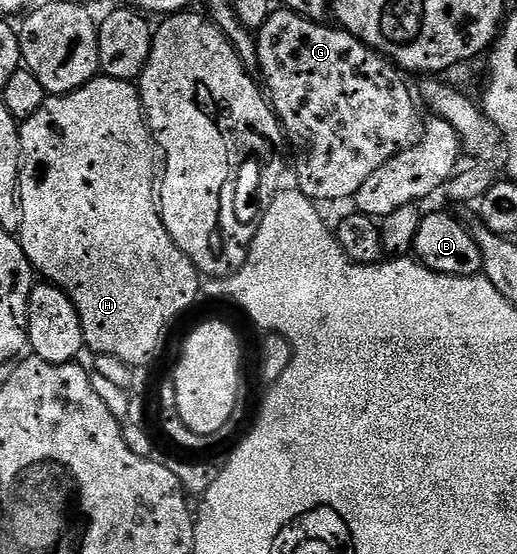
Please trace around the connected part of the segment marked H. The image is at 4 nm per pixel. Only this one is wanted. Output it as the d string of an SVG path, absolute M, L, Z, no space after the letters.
M99 74L74 92L67 92L64 96L47 95L40 110L32 114L32 118L21 121L20 135L22 138L22 165L18 171L18 201L22 207L20 243L24 254L30 259L30 265L43 281L55 284L64 294L68 294L68 298L78 311L82 327L82 343L89 351L91 348L91 353L120 358L120 362L131 366L148 363L157 354L166 327L181 312L186 312L193 306L198 292L200 296L200 273L194 263L182 253L180 246L172 242L162 221L160 204L156 199L156 168L154 172L156 145L154 137L150 135L146 113L142 110L142 97L139 89L131 81L117 80L111 76Z

